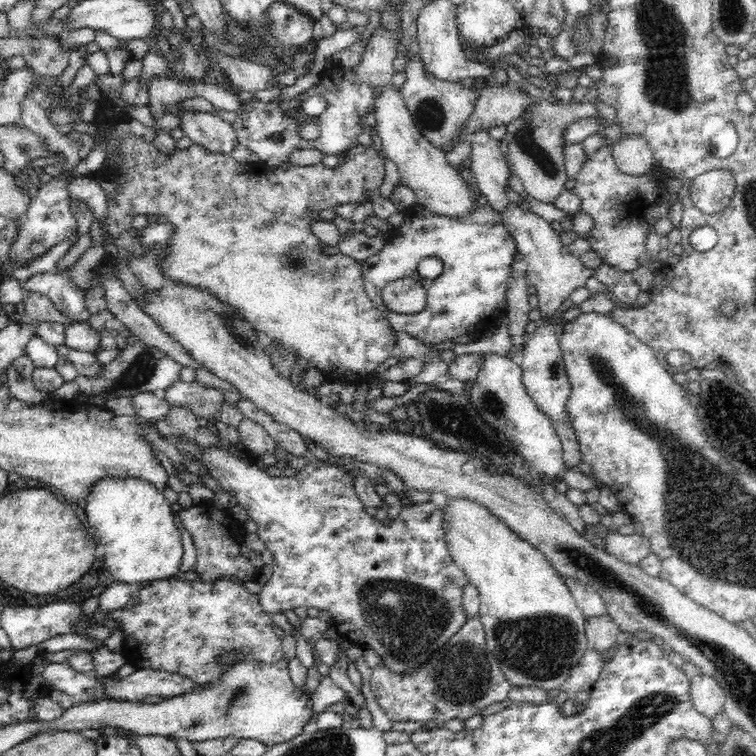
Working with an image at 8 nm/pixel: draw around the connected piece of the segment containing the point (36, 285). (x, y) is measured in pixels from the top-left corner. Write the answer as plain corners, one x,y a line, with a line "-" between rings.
34,274
23,283
23,287
26,291
44,294
50,298
54,307
74,322
85,322
90,318
84,289
80,289
63,274

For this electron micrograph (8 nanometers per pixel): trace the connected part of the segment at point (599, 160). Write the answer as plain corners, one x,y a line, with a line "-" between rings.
602,146
584,162
569,187
582,199
580,209
594,218
594,228
586,240
603,263
626,272
645,266
646,236
654,232
653,226
670,209
662,184
646,174
624,174
616,164
612,148

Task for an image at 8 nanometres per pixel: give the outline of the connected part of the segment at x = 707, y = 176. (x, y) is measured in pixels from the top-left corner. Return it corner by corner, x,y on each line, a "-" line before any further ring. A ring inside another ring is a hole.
730,169
711,170
696,176
689,183
690,199
704,214
716,214
724,210
736,190
734,173

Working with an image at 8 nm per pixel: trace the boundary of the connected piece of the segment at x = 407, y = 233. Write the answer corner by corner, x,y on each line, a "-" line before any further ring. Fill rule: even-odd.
460,164
456,169
470,189
478,193
474,210
466,215
440,215
432,214
425,206
415,203
405,210
402,226
394,228
386,246
362,263
366,293
371,302
386,315
390,326
431,347
473,331
481,334
496,329
499,318
507,311
508,282
518,254
515,240
502,223
499,212
479,192
474,173
-
430,257
440,259
444,265
444,271
434,280
422,278
418,273
419,262
-
404,278
416,280
426,289
426,308
422,314
392,314
386,307
382,297
384,287

